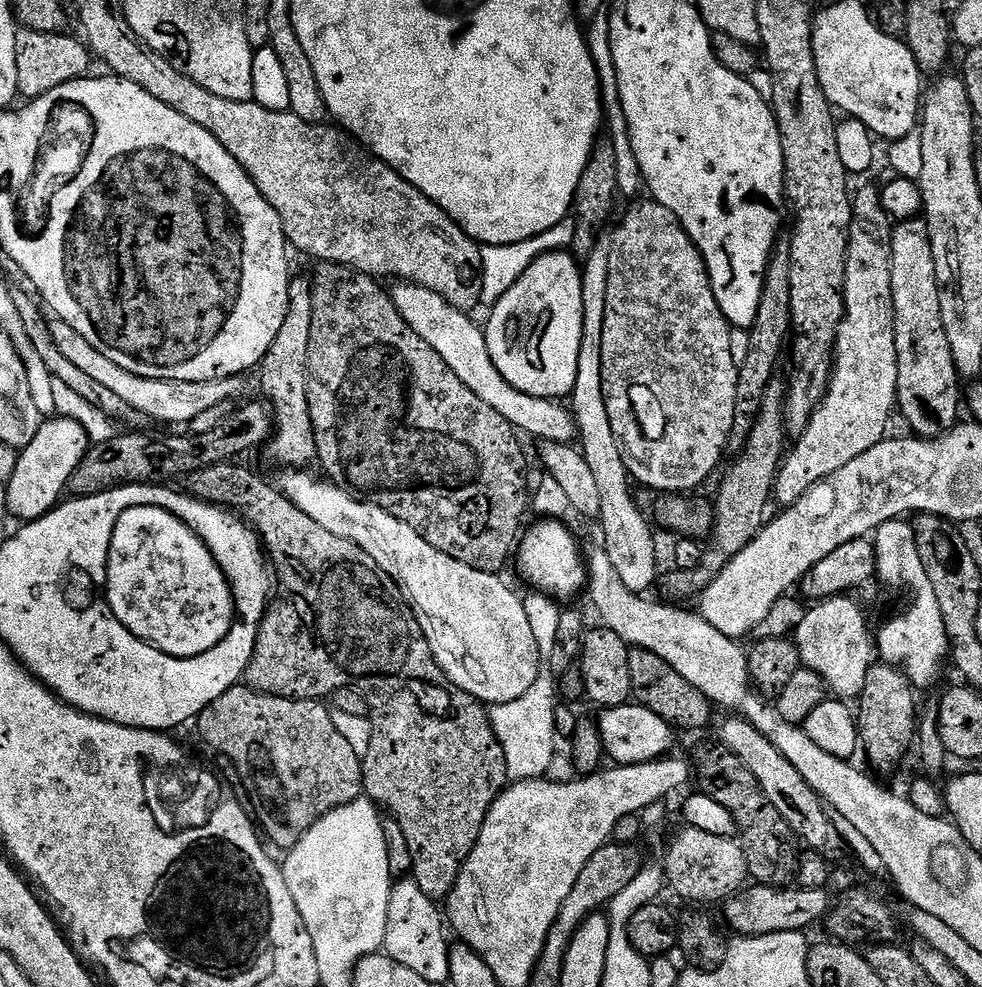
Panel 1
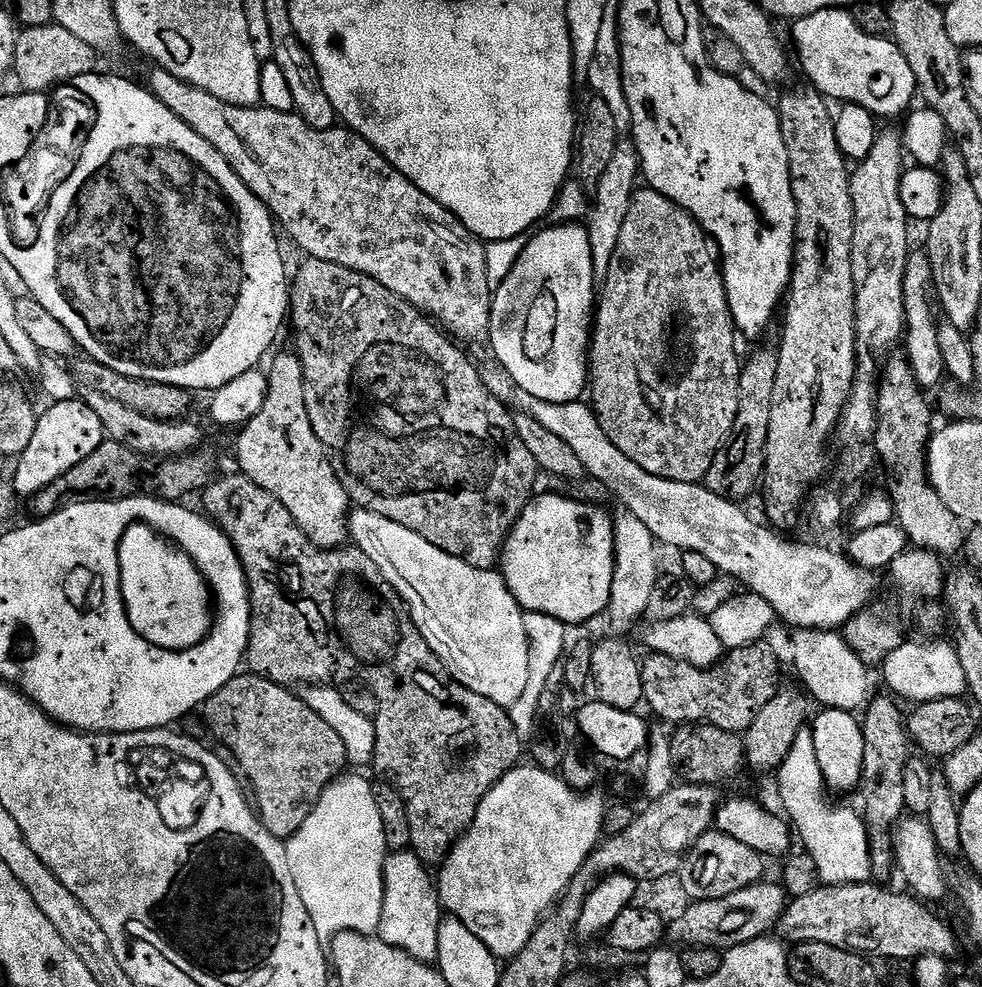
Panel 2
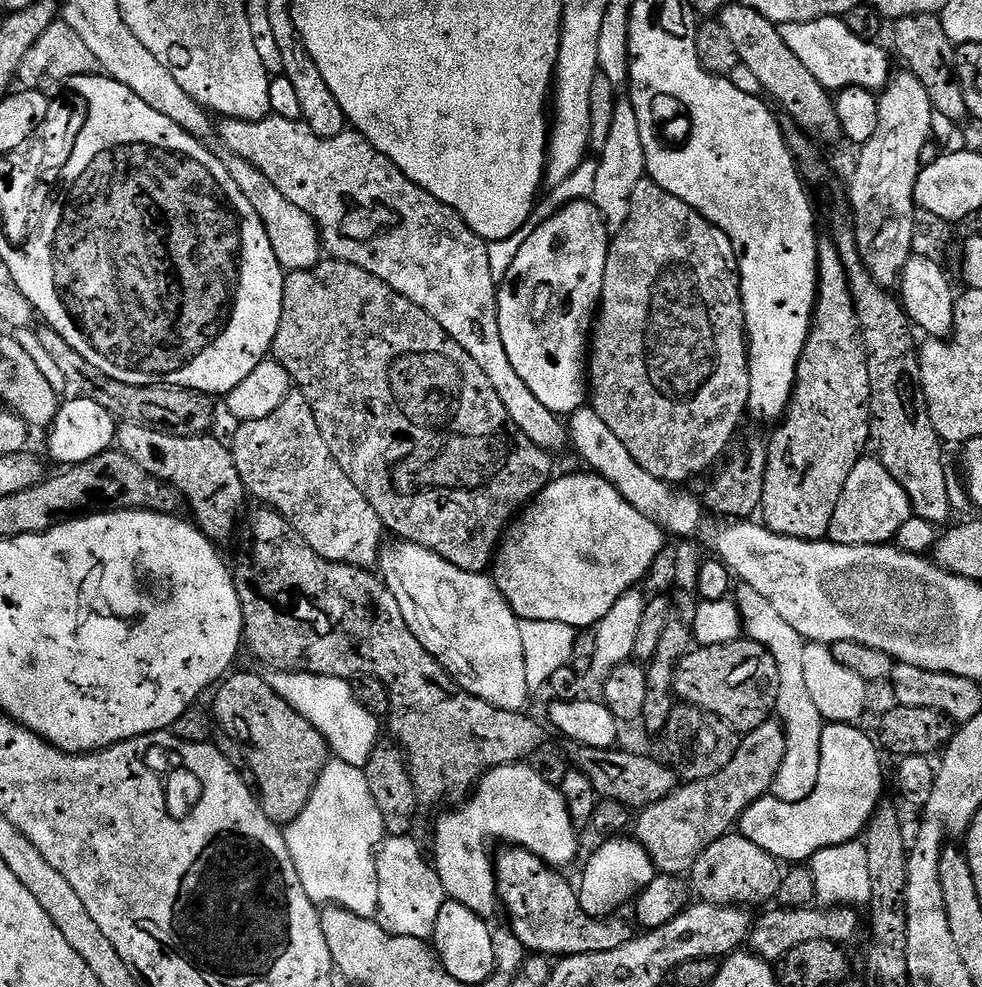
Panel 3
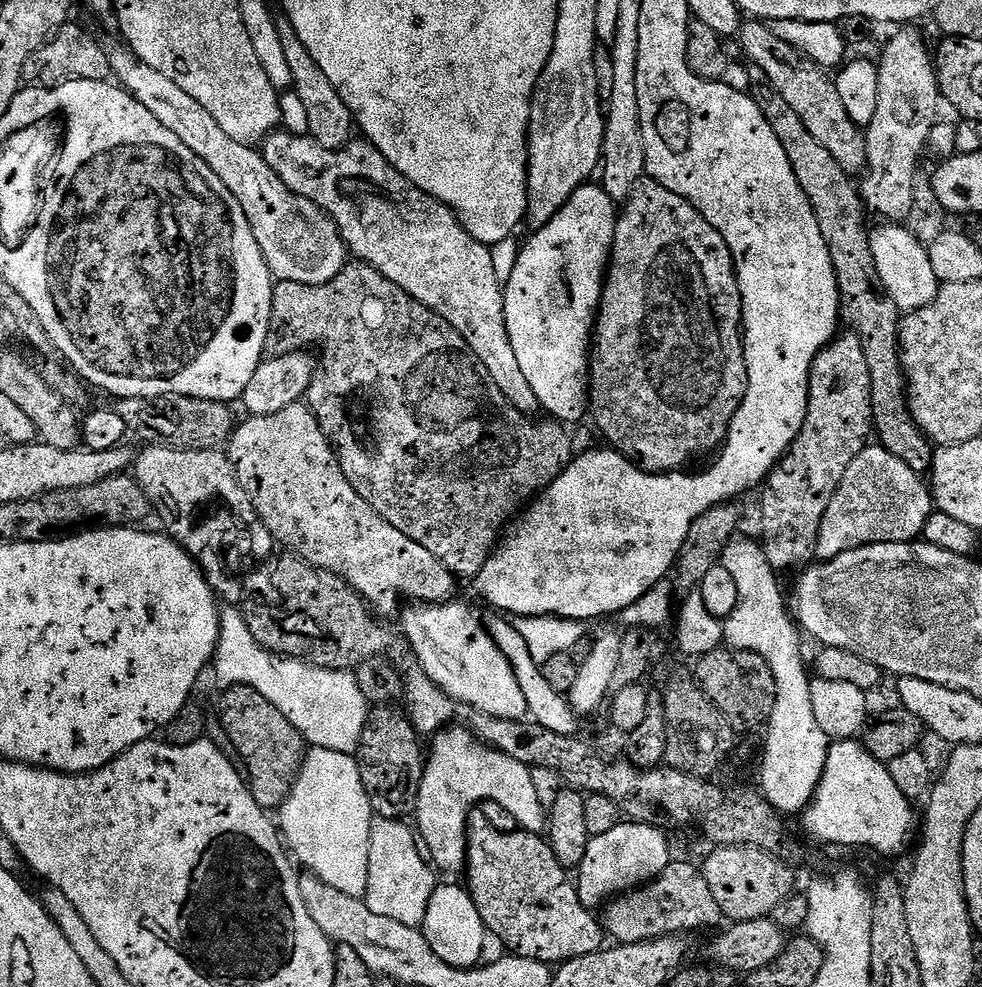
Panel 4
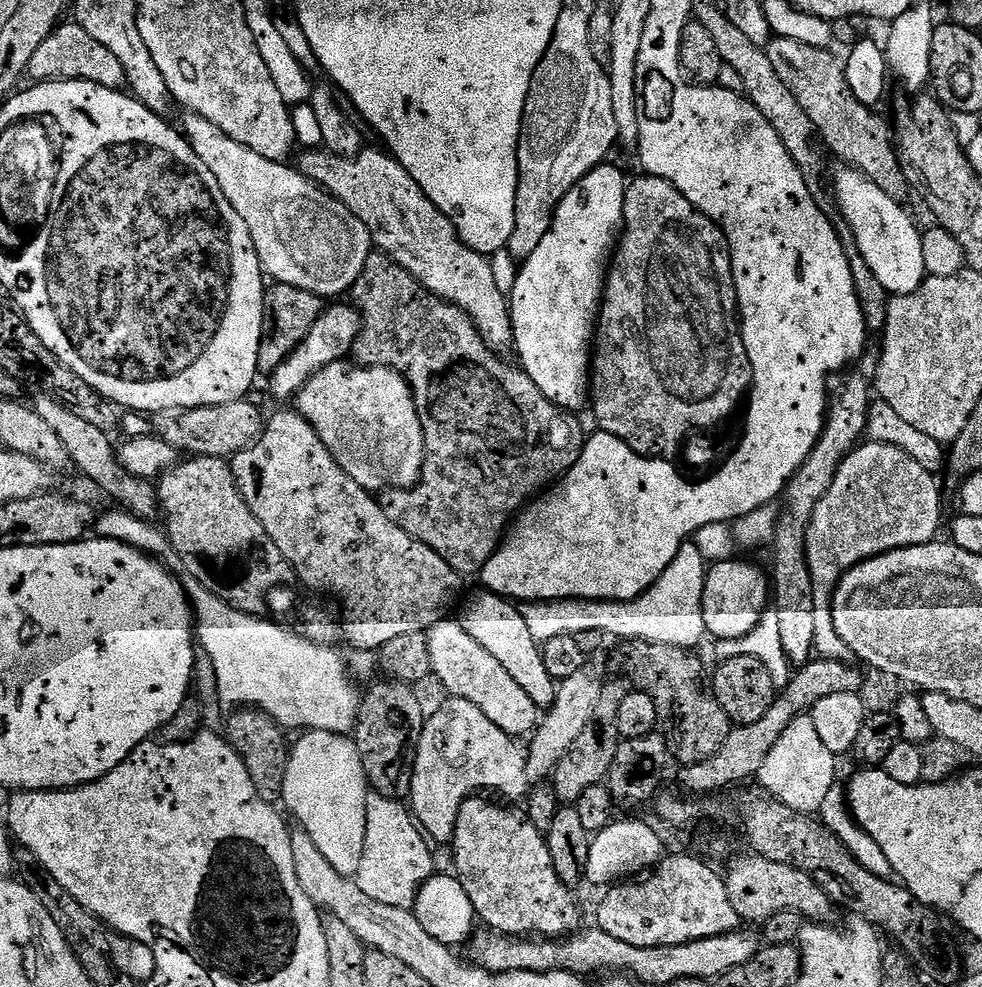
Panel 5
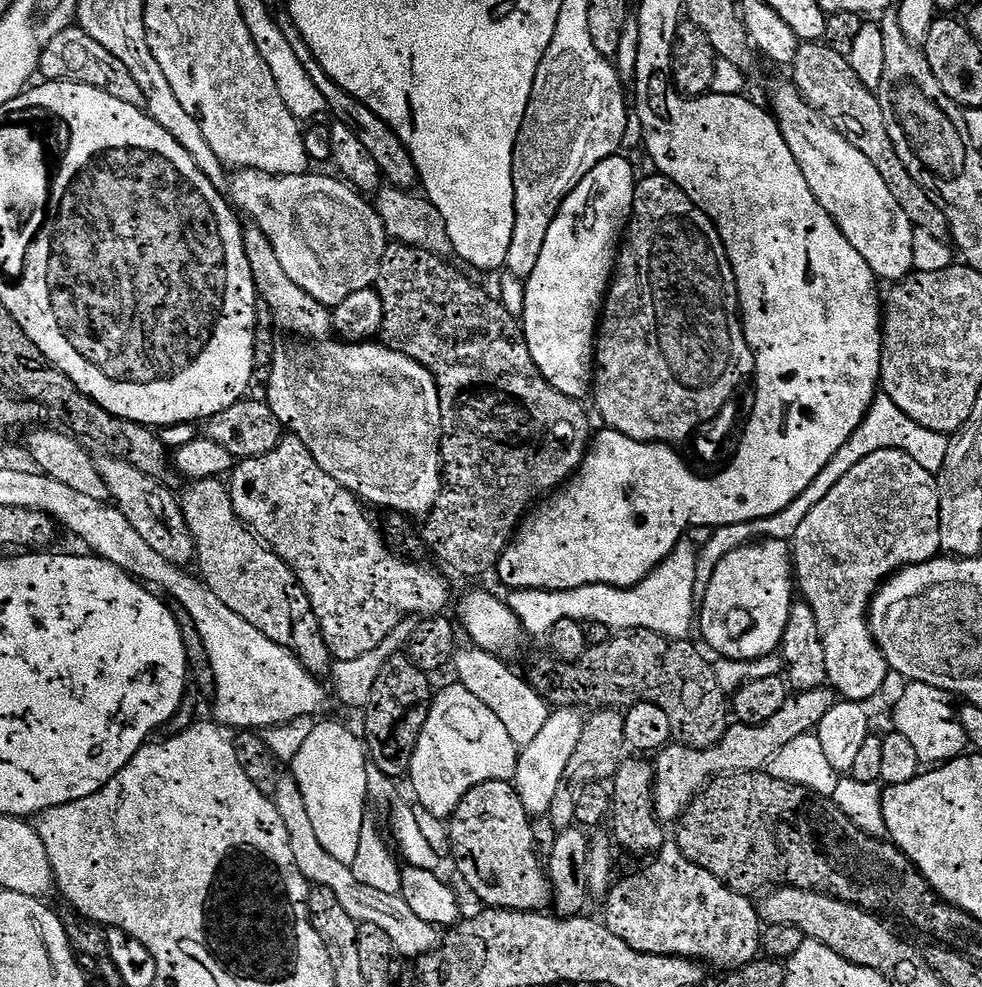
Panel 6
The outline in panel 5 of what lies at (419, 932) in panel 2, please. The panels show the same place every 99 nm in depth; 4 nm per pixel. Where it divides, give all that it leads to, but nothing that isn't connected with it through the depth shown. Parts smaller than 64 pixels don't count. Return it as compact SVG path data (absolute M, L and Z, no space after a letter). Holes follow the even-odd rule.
M369 791L366 798L366 842L362 846L362 863L359 864L355 874L355 882L374 902L382 902L382 906L398 906L411 909L418 898L418 890L437 871L432 861L432 852L429 841L415 816L412 815L409 805L390 797L380 796L376 791Z

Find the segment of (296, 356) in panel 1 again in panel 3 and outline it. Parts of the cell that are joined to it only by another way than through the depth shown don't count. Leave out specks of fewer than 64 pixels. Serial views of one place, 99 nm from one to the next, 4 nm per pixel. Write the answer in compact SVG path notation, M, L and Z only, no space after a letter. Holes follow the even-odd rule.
M299 390L289 392L288 397L274 410L274 414L266 414L266 418L245 420L239 425L236 437L230 440L232 457L236 463L238 474L244 483L245 493L252 496L261 505L273 508L322 558L339 564L352 564L356 568L371 569L380 559L382 545L385 543L386 529L378 518L374 506L362 498L362 490L346 478L342 466L330 454L330 446L326 446L326 438L320 429L320 420L314 409L313 401L303 396Z

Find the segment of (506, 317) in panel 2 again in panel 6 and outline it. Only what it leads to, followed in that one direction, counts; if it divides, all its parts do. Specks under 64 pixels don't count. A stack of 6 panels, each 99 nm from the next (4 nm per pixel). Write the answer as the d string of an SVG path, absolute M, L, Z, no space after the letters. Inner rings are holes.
M624 154L606 158L598 162L594 170L587 172L575 190L560 204L554 222L550 222L546 242L542 245L542 254L538 254L538 266L534 266L534 274L526 277L526 283L522 288L524 293L522 327L526 342L530 346L530 358L534 358L534 366L538 366L542 378L546 378L546 382L550 382L554 390L566 394L571 400L583 401L592 387L596 330L602 311L602 301L614 271L612 243L615 240L617 243L621 239L622 229L632 215L637 183L638 175L636 176L631 162Z

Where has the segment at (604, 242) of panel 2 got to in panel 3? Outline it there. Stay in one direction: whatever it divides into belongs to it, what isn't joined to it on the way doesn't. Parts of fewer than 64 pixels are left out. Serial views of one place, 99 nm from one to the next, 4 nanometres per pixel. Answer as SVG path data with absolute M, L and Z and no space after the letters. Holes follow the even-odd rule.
M617 99L614 122L606 146L598 154L598 175L594 181L592 203L604 218L604 225L610 230L619 230L630 214L630 198L634 186L646 179L646 154L642 150L642 134L638 130L638 114L631 99Z

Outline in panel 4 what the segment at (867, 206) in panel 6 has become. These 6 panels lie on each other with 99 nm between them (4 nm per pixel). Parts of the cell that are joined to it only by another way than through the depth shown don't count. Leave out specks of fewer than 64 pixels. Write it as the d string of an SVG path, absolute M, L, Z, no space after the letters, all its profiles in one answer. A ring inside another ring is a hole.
M880 222L871 229L870 250L874 250L874 263L878 266L878 275L899 306L901 313L917 312L940 293L940 280L934 274L934 266L930 266L930 258L925 244L918 240L907 226L896 222Z

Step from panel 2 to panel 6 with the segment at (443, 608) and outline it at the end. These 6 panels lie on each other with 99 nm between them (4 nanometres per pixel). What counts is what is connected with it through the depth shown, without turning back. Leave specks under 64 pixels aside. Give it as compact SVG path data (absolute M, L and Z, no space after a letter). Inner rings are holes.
M468 646L465 652L457 651L454 656L455 664L455 679L458 683L466 690L470 690L470 694L474 694L474 698L478 698L486 706L490 706L490 710L494 710L494 714L498 714L502 726L506 726L510 738L514 738L514 742L518 746L529 744L534 742L534 738L538 738L542 726L546 726L548 721L550 705L544 697L538 695L531 683L528 685L522 677L515 676L508 669L509 665L505 661L499 660L496 656L491 656L489 652L483 652L481 648L475 646Z

